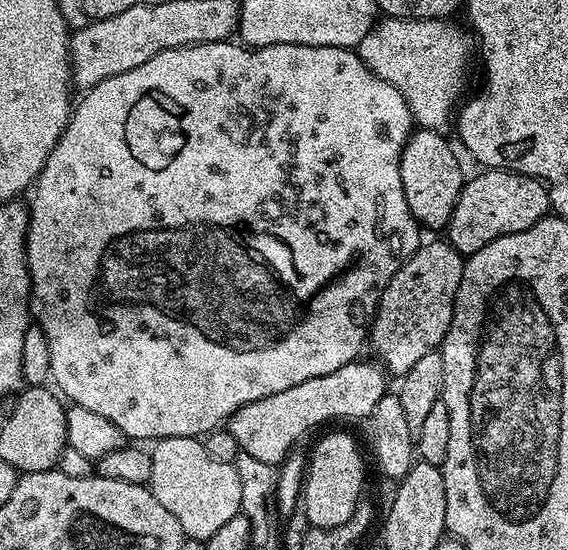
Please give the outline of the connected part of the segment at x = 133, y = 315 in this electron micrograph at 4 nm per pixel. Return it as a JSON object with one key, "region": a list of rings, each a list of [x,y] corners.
{"region":[[[226,41],[226,42],[223,42],[223,43],[196,43],[196,44],[195,44],[195,45],[191,45],[191,46],[190,46],[190,47],[176,47],[176,48],[175,48],[175,49],[167,49],[167,50],[166,50],[166,51],[164,51],[164,52],[163,52],[163,53],[155,53],[155,57],[151,57],[151,61],[143,61],[143,65],[135,65],[135,69],[127,69],[127,73],[119,73],[119,74],[118,74],[118,75],[116,75],[116,76],[115,76],[115,77],[107,77],[107,81],[99,81],[99,85],[95,85],[95,86],[94,86],[94,87],[91,87],[91,88],[88,88],[88,90],[86,90],[86,91],[85,91],[85,92],[84,92],[84,94],[82,94],[82,95],[85,95],[85,96],[83,96],[83,97],[82,97],[82,99],[81,99],[81,100],[79,100],[79,101],[78,101],[78,103],[77,103],[77,100],[76,100],[76,103],[75,103],[75,106],[74,106],[74,107],[73,107],[73,108],[72,108],[72,111],[71,111],[71,114],[70,114],[70,116],[69,116],[69,123],[68,123],[68,125],[66,125],[66,127],[65,127],[65,128],[64,128],[64,129],[63,129],[63,133],[62,133],[62,134],[61,134],[61,136],[60,136],[60,137],[59,137],[59,141],[58,141],[58,142],[57,142],[57,144],[56,144],[56,145],[55,145],[55,149],[51,149],[51,153],[50,153],[50,154],[49,154],[49,156],[48,156],[48,157],[47,157],[47,161],[46,161],[46,162],[45,162],[45,164],[44,164],[44,165],[43,165],[43,169],[42,169],[42,170],[41,170],[41,171],[40,171],[40,173],[38,173],[38,174],[37,174],[37,177],[36,177],[36,180],[35,180],[35,182],[34,182],[34,184],[33,184],[33,186],[32,186],[32,188],[31,188],[31,196],[32,196],[32,195],[33,195],[33,200],[31,200],[31,201],[30,201],[30,200],[28,200],[28,203],[27,203],[27,206],[28,206],[28,209],[29,209],[29,228],[28,228],[28,229],[27,229],[27,237],[26,237],[26,238],[25,238],[25,260],[26,260],[26,261],[27,261],[27,265],[28,265],[28,266],[29,266],[29,310],[30,310],[30,312],[31,312],[31,315],[32,315],[32,318],[33,318],[33,319],[34,319],[34,320],[35,320],[35,323],[36,323],[36,326],[39,326],[39,327],[41,327],[41,328],[42,328],[42,329],[43,329],[43,333],[44,333],[44,334],[45,334],[45,336],[46,336],[46,337],[47,337],[47,350],[48,350],[48,351],[49,351],[49,352],[51,352],[51,379],[52,379],[52,382],[53,382],[53,383],[54,383],[54,384],[55,384],[55,383],[56,383],[56,382],[57,382],[57,387],[58,387],[58,388],[57,388],[57,387],[56,387],[56,390],[57,390],[57,391],[58,391],[58,392],[60,392],[60,394],[61,394],[61,395],[62,395],[62,396],[64,396],[64,398],[65,398],[65,399],[66,399],[66,400],[68,400],[68,402],[69,402],[69,403],[70,403],[70,404],[73,404],[73,405],[76,405],[76,406],[79,406],[79,407],[82,407],[82,408],[83,408],[83,409],[91,409],[91,413],[100,413],[100,414],[101,414],[101,415],[102,415],[102,416],[103,416],[103,417],[107,417],[107,421],[115,421],[115,425],[119,425],[119,429],[123,429],[123,433],[124,433],[124,434],[125,434],[125,436],[126,436],[126,437],[128,437],[128,438],[129,438],[129,439],[130,439],[130,440],[133,440],[133,441],[145,441],[145,440],[141,440],[141,439],[149,439],[149,440],[148,440],[148,441],[156,441],[156,440],[158,440],[158,439],[166,439],[166,438],[167,438],[167,437],[191,437],[191,438],[192,438],[192,439],[196,439],[196,438],[198,438],[198,437],[204,437],[204,436],[206,436],[206,435],[208,435],[208,434],[209,434],[209,432],[210,432],[210,431],[215,431],[215,430],[218,430],[218,428],[220,428],[220,427],[221,427],[221,426],[222,426],[222,424],[224,424],[224,423],[225,423],[225,422],[226,422],[226,421],[228,421],[228,419],[230,419],[230,417],[231,417],[231,416],[232,416],[232,415],[233,415],[233,414],[234,414],[234,413],[236,413],[236,412],[237,412],[237,411],[238,411],[238,410],[239,410],[239,408],[240,408],[240,407],[242,407],[242,406],[243,406],[243,405],[247,405],[247,404],[248,404],[248,403],[251,403],[251,402],[253,402],[253,401],[259,401],[259,400],[260,400],[260,399],[262,399],[262,398],[263,398],[263,397],[271,397],[271,393],[283,393],[283,389],[291,389],[291,385],[300,385],[300,383],[302,383],[302,382],[303,382],[303,381],[311,381],[311,377],[323,377],[323,376],[324,376],[324,375],[326,375],[326,374],[327,374],[327,373],[335,373],[335,369],[343,369],[343,365],[347,365],[347,364],[348,364],[348,363],[352,363],[352,362],[354,362],[354,360],[356,360],[356,359],[357,359],[357,358],[358,358],[358,356],[360,356],[360,355],[357,355],[357,354],[359,354],[359,353],[360,353],[360,351],[361,351],[361,346],[363,346],[363,345],[364,345],[364,346],[366,346],[366,343],[367,343],[367,340],[368,340],[368,338],[369,338],[369,329],[370,329],[370,327],[372,327],[372,325],[373,325],[373,317],[374,317],[374,315],[376,315],[376,314],[377,314],[377,306],[378,306],[378,305],[379,305],[379,301],[380,301],[380,300],[381,300],[381,294],[382,294],[382,293],[383,293],[383,289],[384,289],[384,288],[385,288],[385,286],[386,286],[386,285],[387,285],[387,284],[389,284],[389,282],[390,282],[390,281],[391,281],[391,277],[392,277],[392,276],[393,276],[393,275],[394,275],[394,273],[396,273],[396,272],[397,272],[397,271],[398,271],[398,270],[399,270],[399,268],[401,268],[401,267],[402,267],[402,266],[403,266],[403,264],[404,264],[404,263],[405,263],[405,262],[406,262],[406,261],[407,261],[407,260],[408,260],[408,259],[410,259],[410,258],[411,258],[411,256],[413,256],[413,255],[414,255],[414,254],[415,254],[415,253],[416,253],[416,251],[417,251],[417,249],[418,249],[418,247],[420,247],[420,246],[421,246],[421,244],[422,244],[422,242],[423,242],[423,236],[421,236],[421,234],[423,234],[423,231],[422,231],[422,228],[421,228],[421,227],[420,227],[420,226],[419,226],[419,224],[418,224],[418,222],[417,222],[417,219],[416,219],[416,217],[414,217],[414,215],[412,215],[412,213],[411,213],[411,212],[409,212],[409,206],[408,206],[408,205],[407,205],[407,197],[406,197],[406,196],[405,196],[405,194],[404,194],[404,193],[403,193],[403,177],[402,177],[402,176],[401,176],[401,174],[400,174],[400,173],[399,173],[399,161],[400,161],[400,160],[401,160],[401,154],[402,154],[402,153],[403,153],[403,149],[404,149],[404,148],[405,148],[405,146],[406,146],[406,145],[407,145],[407,141],[408,141],[408,140],[409,140],[409,136],[410,136],[410,135],[412,135],[412,134],[413,134],[413,132],[414,132],[414,130],[415,130],[415,124],[414,124],[414,121],[413,121],[413,114],[412,114],[412,113],[411,113],[411,109],[410,109],[410,108],[409,108],[409,106],[408,106],[408,105],[407,105],[407,101],[403,101],[403,93],[399,93],[399,89],[395,89],[395,85],[391,85],[391,84],[390,84],[390,83],[388,83],[388,82],[387,82],[387,81],[383,81],[383,77],[379,77],[379,76],[378,76],[378,75],[376,75],[376,74],[375,74],[375,72],[374,72],[374,71],[372,71],[372,70],[371,70],[371,68],[369,68],[369,67],[368,67],[368,66],[367,66],[367,65],[366,65],[366,64],[365,64],[365,63],[364,63],[364,61],[362,61],[362,60],[361,60],[361,58],[359,58],[359,57],[358,57],[358,55],[357,55],[357,52],[356,52],[356,50],[353,50],[353,49],[350,49],[350,48],[348,48],[348,47],[320,47],[320,46],[319,46],[319,45],[267,45],[267,46],[266,46],[266,47],[254,47],[254,48],[252,48],[252,49],[250,49],[250,48],[249,48],[249,47],[248,47],[248,46],[245,46],[245,45],[242,45],[242,44],[241,44],[241,43],[240,43],[240,42],[237,42],[237,41]]]}

